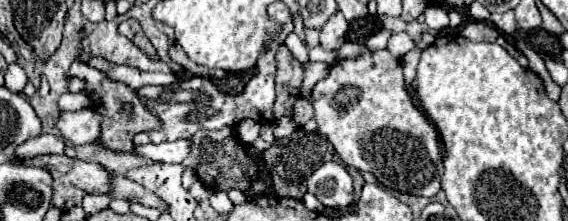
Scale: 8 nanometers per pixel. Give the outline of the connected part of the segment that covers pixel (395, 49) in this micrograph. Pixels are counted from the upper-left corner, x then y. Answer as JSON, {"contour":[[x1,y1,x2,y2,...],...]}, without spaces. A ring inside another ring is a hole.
{"contour":[[400,32,400,34,394,34,390,40,388,40,388,52,394,56,394,58,402,58,406,52,414,50,418,44,406,34,406,32]]}

